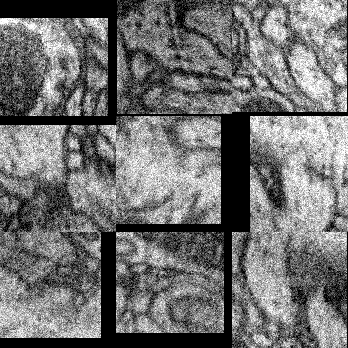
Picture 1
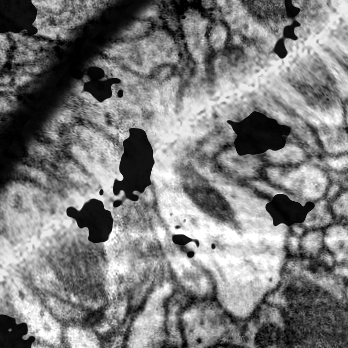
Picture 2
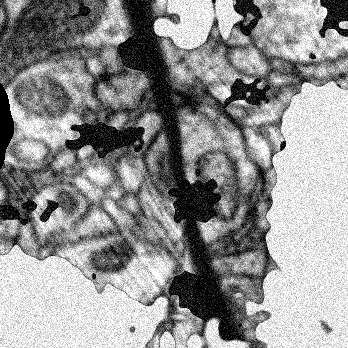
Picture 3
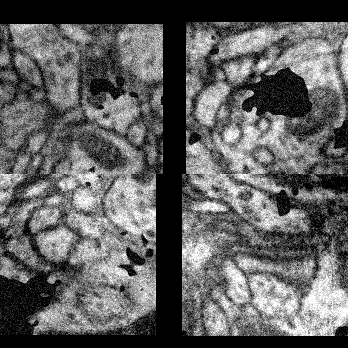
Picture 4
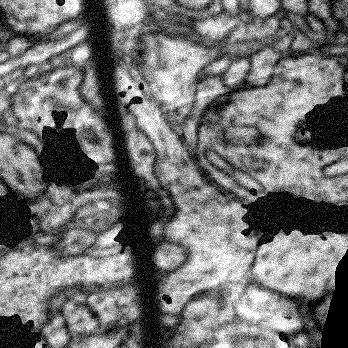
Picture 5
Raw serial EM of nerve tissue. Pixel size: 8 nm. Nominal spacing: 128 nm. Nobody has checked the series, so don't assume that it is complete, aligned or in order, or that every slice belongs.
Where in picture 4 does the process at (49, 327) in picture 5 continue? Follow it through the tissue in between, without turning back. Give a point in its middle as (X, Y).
(238, 290)

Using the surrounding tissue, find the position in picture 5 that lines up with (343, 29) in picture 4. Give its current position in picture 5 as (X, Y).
(341, 52)

